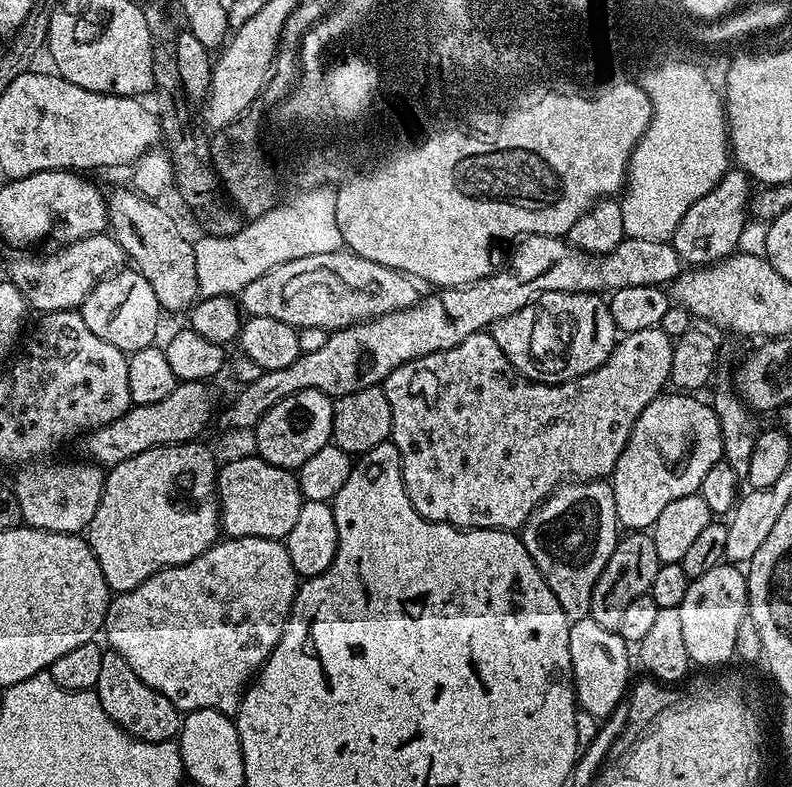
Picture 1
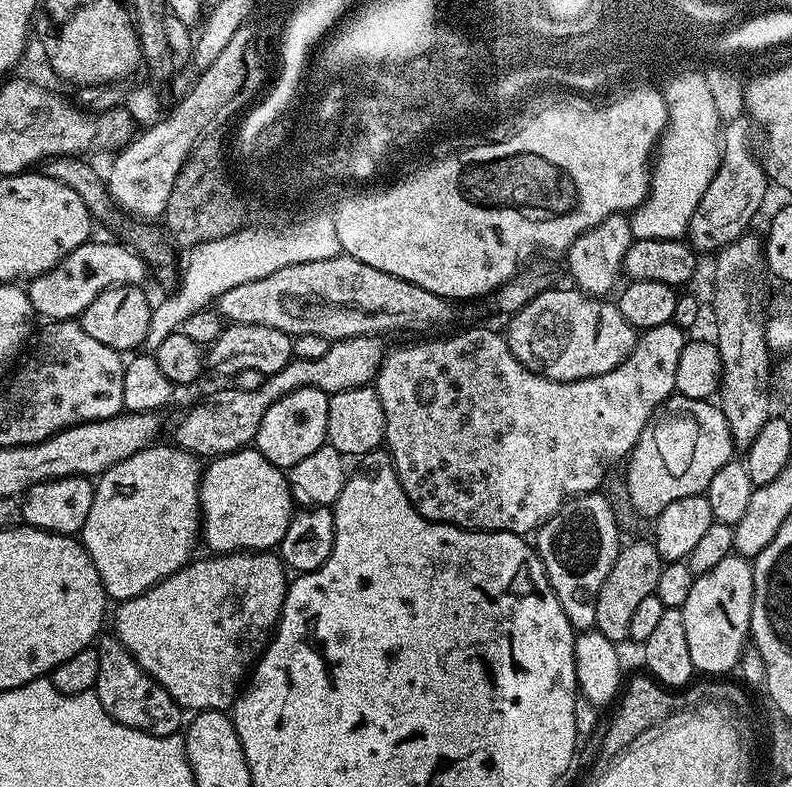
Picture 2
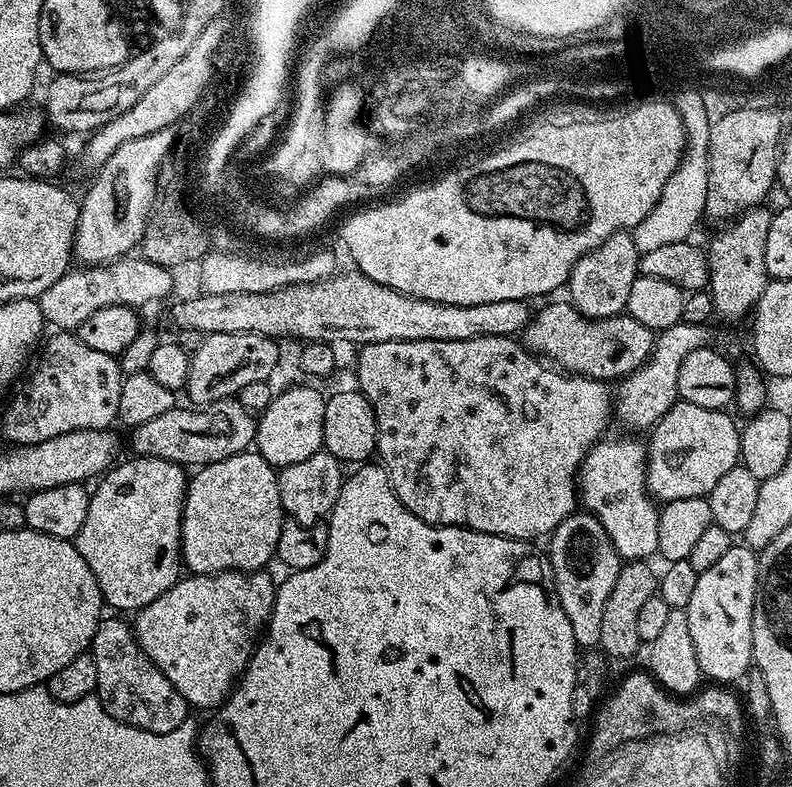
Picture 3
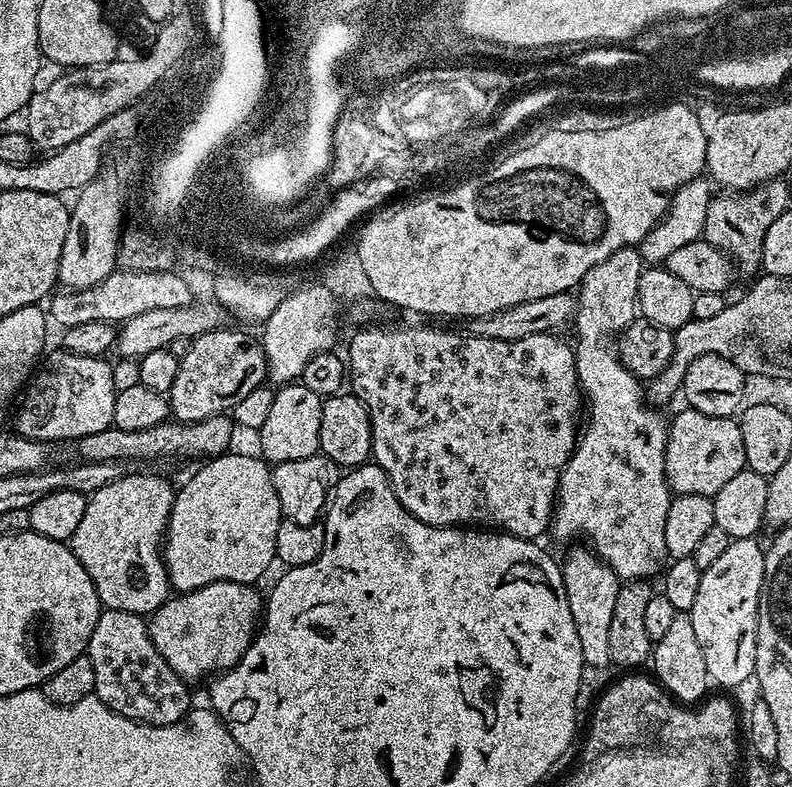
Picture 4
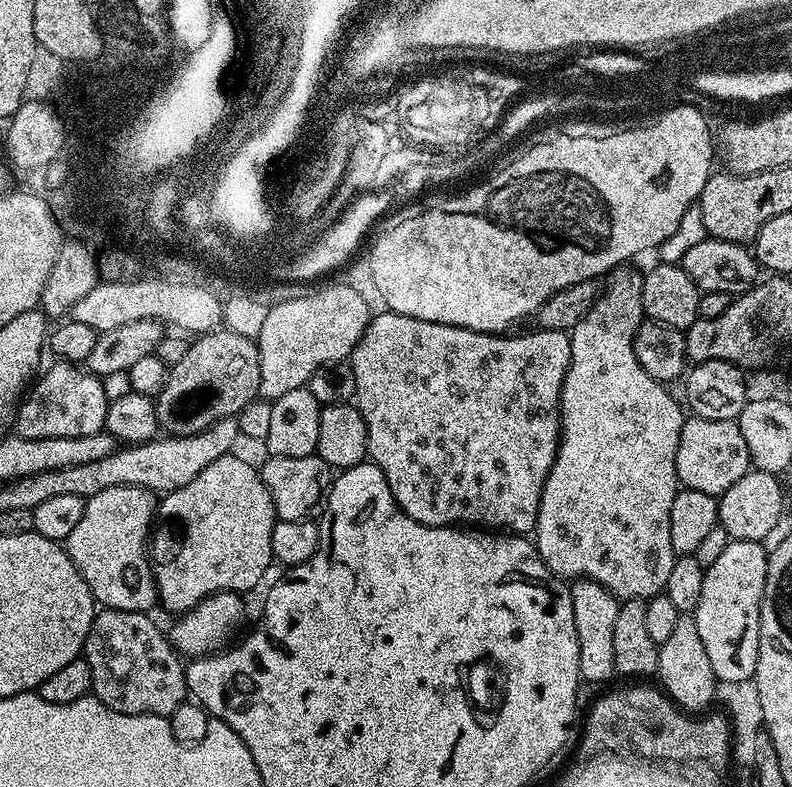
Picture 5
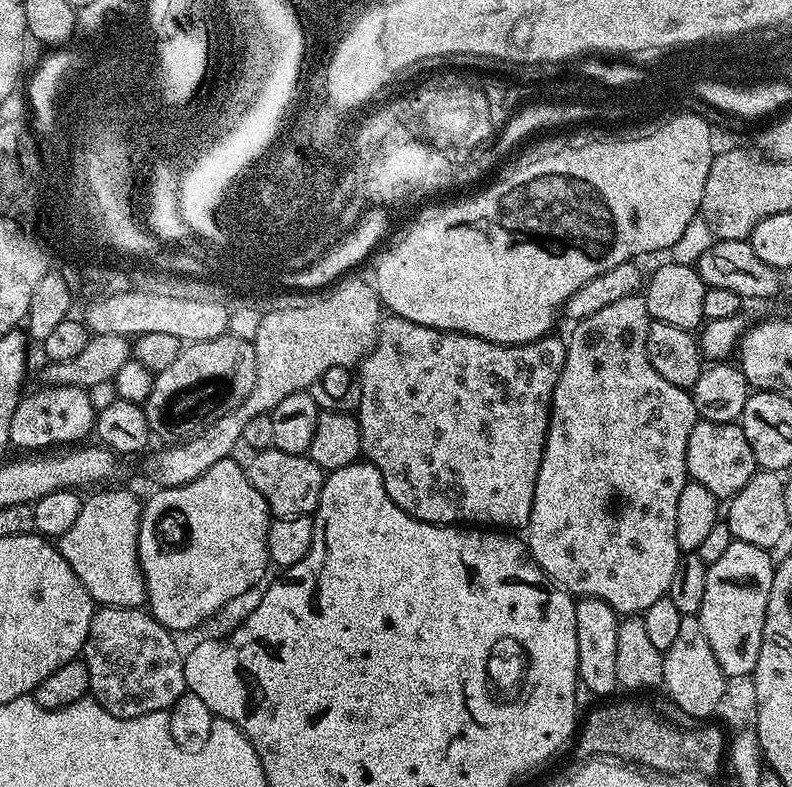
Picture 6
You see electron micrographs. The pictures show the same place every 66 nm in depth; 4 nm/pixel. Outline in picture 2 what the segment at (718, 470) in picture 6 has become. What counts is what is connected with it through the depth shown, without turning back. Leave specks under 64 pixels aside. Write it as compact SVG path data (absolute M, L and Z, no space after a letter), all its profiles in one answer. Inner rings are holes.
M673 394L669 400L656 407L656 413L642 430L638 442L626 457L628 469L624 472L624 484L628 487L628 500L636 512L648 518L656 517L666 510L670 502L678 502L678 498L690 498L707 493L710 478L722 470L728 461L733 459L734 445L730 426L722 414L722 410L712 400L695 400L679 394Z

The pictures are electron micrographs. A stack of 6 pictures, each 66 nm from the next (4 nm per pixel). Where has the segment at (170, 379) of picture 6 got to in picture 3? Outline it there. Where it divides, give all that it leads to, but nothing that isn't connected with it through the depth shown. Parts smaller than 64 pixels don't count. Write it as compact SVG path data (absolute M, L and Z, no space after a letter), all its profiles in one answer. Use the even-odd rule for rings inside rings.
M209 332L205 335L203 342L197 346L196 350L191 353L192 361L190 362L190 378L188 379L188 386L186 389L186 395L189 396L191 403L196 406L203 406L210 402L218 402L225 398L235 397L242 390L242 386L248 385L250 382L258 382L259 380L268 380L271 377L271 372L275 370L276 363L280 360L280 348L275 339L270 336L259 336L256 332L239 332L238 334L222 334L221 332Z

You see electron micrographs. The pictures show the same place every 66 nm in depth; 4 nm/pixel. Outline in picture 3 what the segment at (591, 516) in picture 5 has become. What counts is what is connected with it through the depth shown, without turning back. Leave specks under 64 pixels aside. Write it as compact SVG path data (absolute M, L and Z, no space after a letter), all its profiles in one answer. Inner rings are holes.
M621 230L610 234L602 246L590 250L573 266L568 276L566 292L569 292L570 303L584 316L591 320L601 320L619 316L626 309L626 300L630 298L630 286L634 286L640 275L641 253L634 246L631 231ZM632 434L624 435L628 436L609 435L602 438L585 454L578 473L578 496L583 507L596 516L606 534L610 534L610 542L614 542L614 550L620 555L621 561L648 560L658 553L660 508L648 491L648 450L645 441L635 440Z

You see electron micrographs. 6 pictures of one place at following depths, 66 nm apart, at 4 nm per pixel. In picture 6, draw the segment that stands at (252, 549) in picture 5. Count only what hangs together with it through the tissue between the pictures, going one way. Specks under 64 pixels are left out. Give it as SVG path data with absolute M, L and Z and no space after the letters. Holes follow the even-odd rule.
M229 458L222 462L214 462L206 474L202 474L194 482L183 484L177 488L160 488L156 490L149 500L143 501L140 510L140 529L138 530L138 558L140 559L140 569L144 572L144 581L146 582L146 601L147 611L157 620L163 628L167 628L173 634L188 632L191 628L196 628L199 624L204 624L211 618L215 612L220 612L227 606L231 600L236 600L239 596L244 596L260 579L264 576L264 571L270 568L268 558L268 547L266 546L266 534L268 533L268 522L270 513L266 498L254 490L250 482L248 473L243 463L239 464L236 458Z

